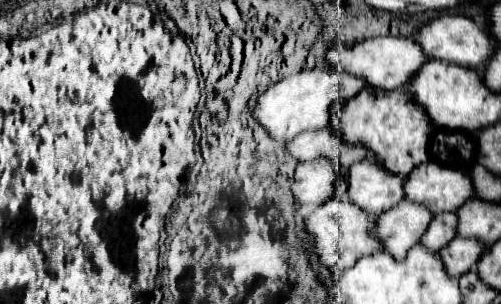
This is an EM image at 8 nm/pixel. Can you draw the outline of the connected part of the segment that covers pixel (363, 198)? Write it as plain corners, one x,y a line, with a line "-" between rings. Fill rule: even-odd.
373,154
347,170
349,200
373,214
381,214
403,200
403,182
403,176
385,172

